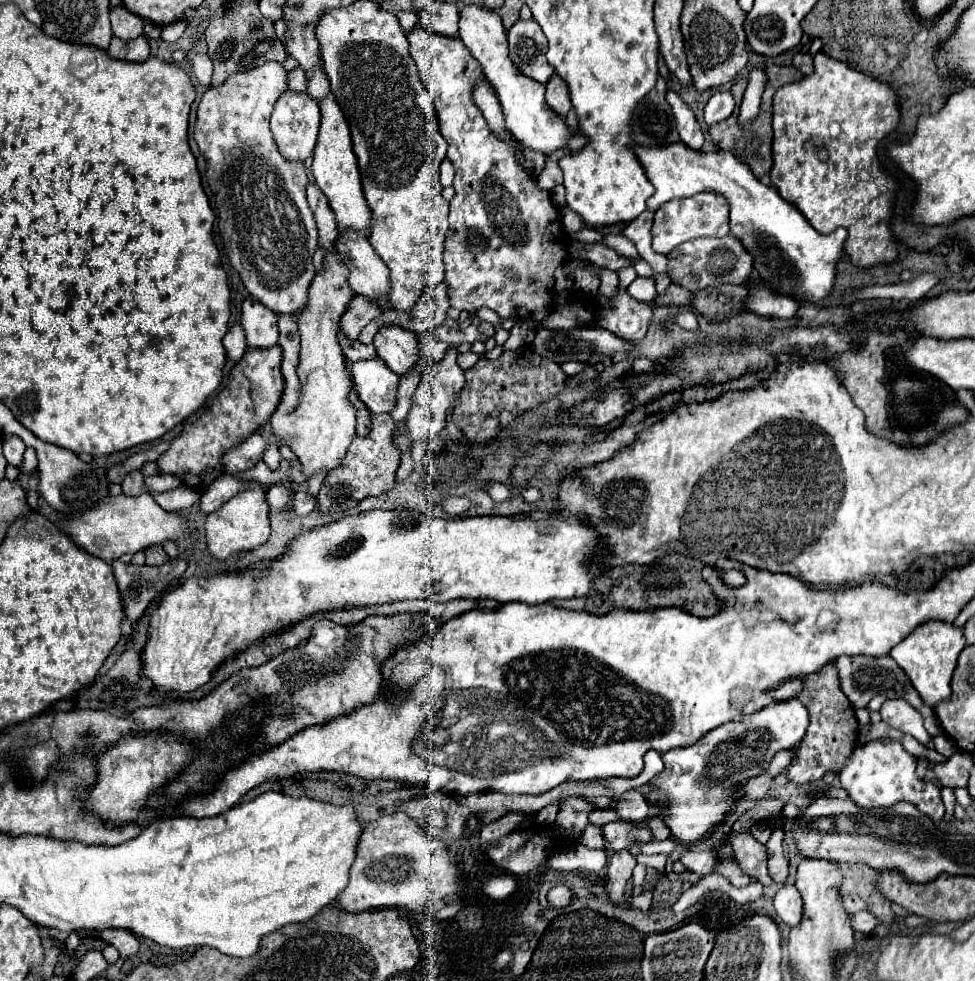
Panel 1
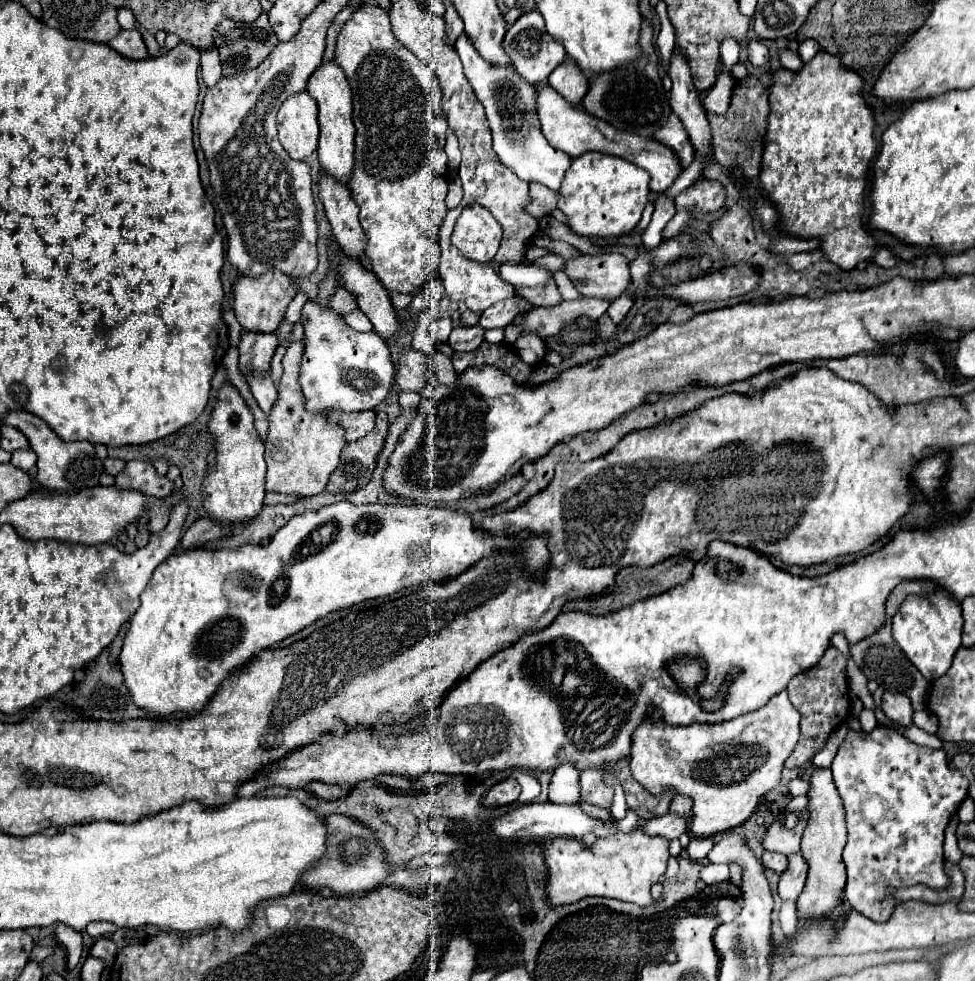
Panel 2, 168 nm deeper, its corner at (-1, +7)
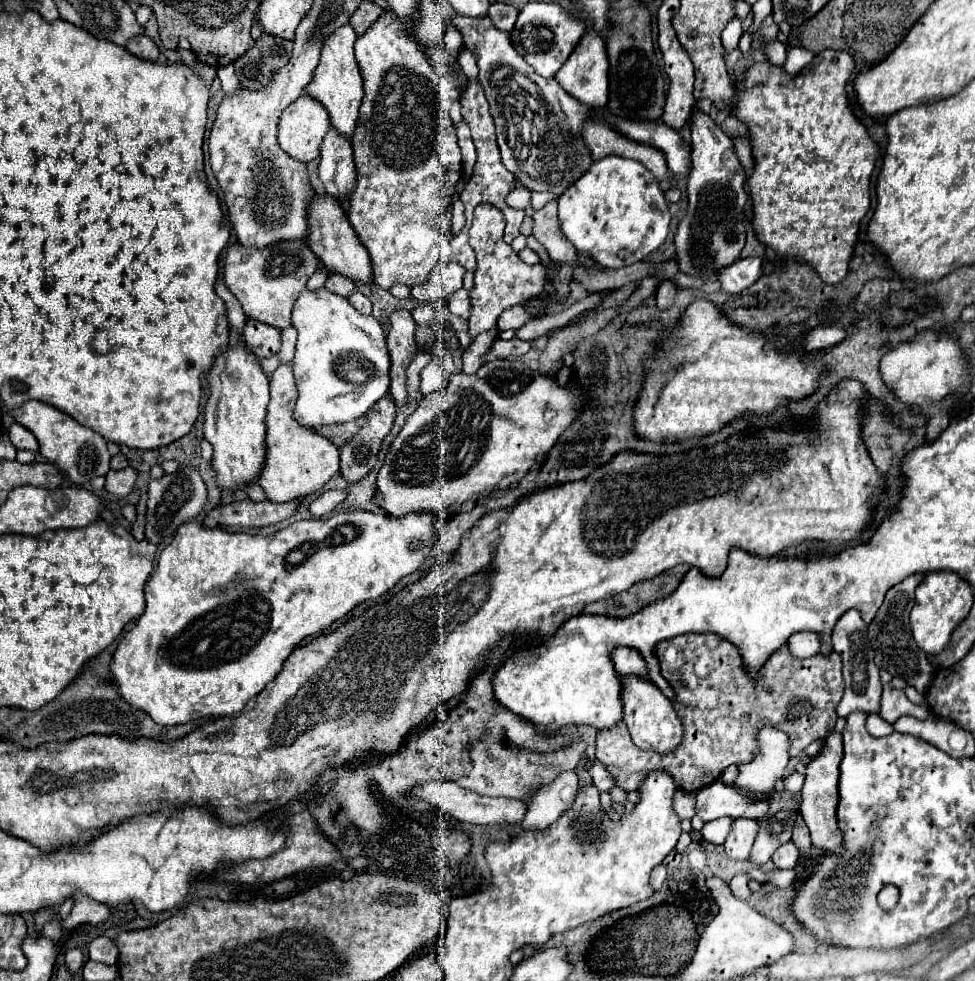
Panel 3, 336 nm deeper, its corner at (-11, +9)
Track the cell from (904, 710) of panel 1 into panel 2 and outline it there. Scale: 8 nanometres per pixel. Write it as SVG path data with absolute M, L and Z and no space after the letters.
M884 691L882 695L882 711L894 719L896 723L904 725L904 727L912 727L914 725L914 709L912 709L912 701L900 693L890 693Z

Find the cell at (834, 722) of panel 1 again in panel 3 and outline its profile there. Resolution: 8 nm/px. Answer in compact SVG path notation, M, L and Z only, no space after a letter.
M686 633L678 635L666 641L660 641L654 647L654 655L660 661L660 673L670 683L674 691L674 711L684 723L684 739L680 749L668 755L650 753L638 749L630 733L626 729L626 723L618 723L610 729L600 729L596 735L596 757L608 767L608 771L616 777L618 785L624 791L636 791L648 771L652 769L666 769L674 779L676 785L684 791L700 791L702 787L718 781L722 771L730 765L746 763L752 757L758 755L758 731L762 727L774 727L790 737L790 757L798 757L806 745L810 745L816 739L822 739L828 735L828 731L834 727L838 715L836 705L842 699L844 693L844 681L842 681L842 659L836 651L830 655L814 655L808 659L796 659L786 653L786 645L782 649L774 651L762 669L758 671L758 679L754 681L746 667L742 665L742 655L738 653L736 645L730 645L730 641L718 637L716 633Z

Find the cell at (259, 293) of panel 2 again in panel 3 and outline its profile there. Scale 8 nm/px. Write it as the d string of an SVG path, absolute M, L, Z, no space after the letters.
M276 241L266 249L236 243L228 247L224 259L224 281L242 303L248 317L264 321L276 329L286 329L292 325L292 307L300 291L306 289L310 275L318 269L318 263L320 259L306 241Z

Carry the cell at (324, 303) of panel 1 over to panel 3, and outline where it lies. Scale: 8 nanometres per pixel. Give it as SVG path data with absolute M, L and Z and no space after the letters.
M280 365L270 377L270 405L266 411L266 465L258 485L264 489L266 499L272 503L286 503L296 497L312 495L322 489L322 485L338 473L340 451L326 437L316 435L310 427L302 427L292 419L296 403L296 385L292 375L292 365Z

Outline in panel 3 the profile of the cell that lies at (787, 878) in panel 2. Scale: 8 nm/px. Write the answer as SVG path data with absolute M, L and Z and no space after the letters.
M798 811L798 821L794 823L792 839L794 839L796 847L800 849L800 855L802 855L804 859L808 859L808 853L806 853L806 851L810 851L810 833L808 833L808 829L806 829L806 823L804 823L800 811Z

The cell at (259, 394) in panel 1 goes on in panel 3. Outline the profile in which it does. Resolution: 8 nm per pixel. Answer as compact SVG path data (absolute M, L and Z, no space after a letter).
M248 319L244 329L246 345L256 357L272 357L280 349L280 331L262 323Z

